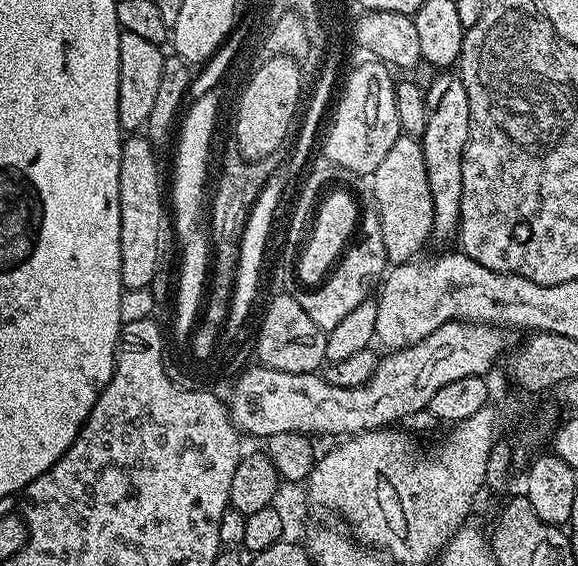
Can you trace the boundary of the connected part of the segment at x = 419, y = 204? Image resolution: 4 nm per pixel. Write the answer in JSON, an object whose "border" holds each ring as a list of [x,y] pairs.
{"border":[[[402,136],[394,140],[390,152],[386,152],[382,164],[374,168],[370,175],[372,198],[380,223],[382,224],[382,244],[386,244],[389,263],[410,262],[432,233],[432,201],[430,184],[426,180],[426,160],[422,156],[420,139]]]}

